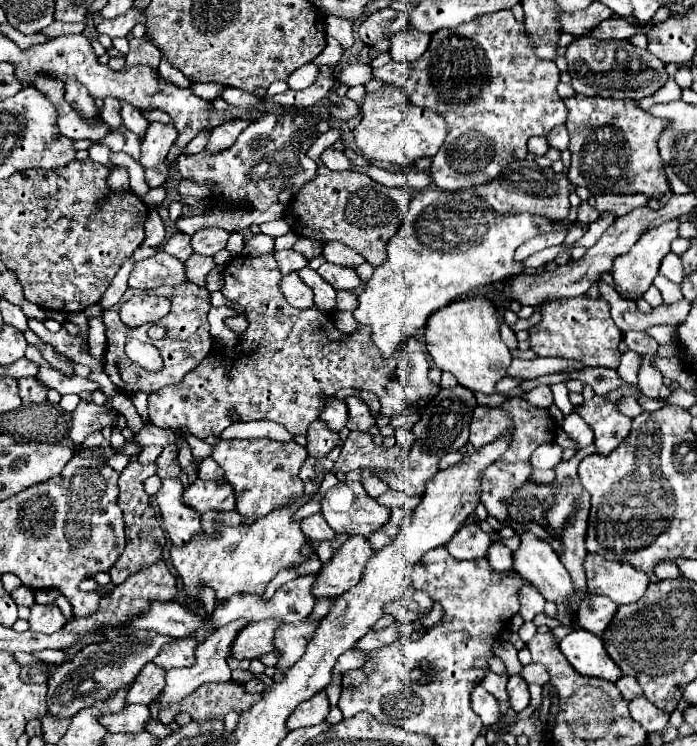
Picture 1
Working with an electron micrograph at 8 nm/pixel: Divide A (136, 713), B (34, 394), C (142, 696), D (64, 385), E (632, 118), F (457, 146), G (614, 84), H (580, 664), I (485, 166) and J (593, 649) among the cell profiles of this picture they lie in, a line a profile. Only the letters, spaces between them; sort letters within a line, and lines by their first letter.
A
B
C
D
E
F I
G
H J

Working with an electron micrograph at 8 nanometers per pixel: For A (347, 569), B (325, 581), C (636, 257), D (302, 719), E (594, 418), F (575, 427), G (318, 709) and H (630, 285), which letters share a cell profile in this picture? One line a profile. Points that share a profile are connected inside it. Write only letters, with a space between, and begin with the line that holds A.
A B
C H
D G
E
F

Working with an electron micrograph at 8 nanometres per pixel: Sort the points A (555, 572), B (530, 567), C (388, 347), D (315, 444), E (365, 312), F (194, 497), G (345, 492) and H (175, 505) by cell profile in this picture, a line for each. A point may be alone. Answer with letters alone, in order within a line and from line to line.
A B
C E
D
F
G
H

